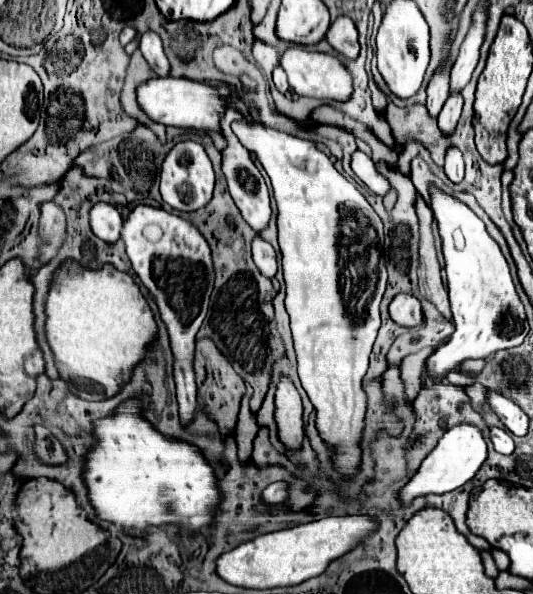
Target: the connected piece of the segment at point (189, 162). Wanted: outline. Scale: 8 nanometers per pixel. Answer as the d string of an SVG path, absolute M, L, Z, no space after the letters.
M181 141L177 143L163 161L161 169L161 197L177 211L197 211L205 207L213 195L215 173L211 161L203 149L203 145L195 141Z

